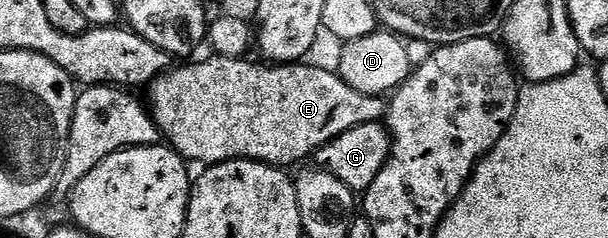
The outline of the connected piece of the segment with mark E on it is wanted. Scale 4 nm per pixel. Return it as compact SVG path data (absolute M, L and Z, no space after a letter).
M209 55L206 61L197 61L194 65L181 65L170 68L168 71L161 73L149 86L149 101L147 97L147 108L153 115L153 121L156 122L157 128L161 130L164 140L172 147L174 151L180 153L186 162L202 161L202 166L208 167L218 165L224 161L261 161L264 165L275 165L278 167L290 167L296 161L305 161L312 158L321 150L324 145L331 143L343 131L351 131L351 127L359 127L363 123L375 123L381 121L387 113L387 101L384 96L376 97L375 95L363 95L355 91L340 75L340 72L329 69L320 69L317 65L305 65L309 63L260 63L256 65L250 59L238 59L235 57L218 57Z

